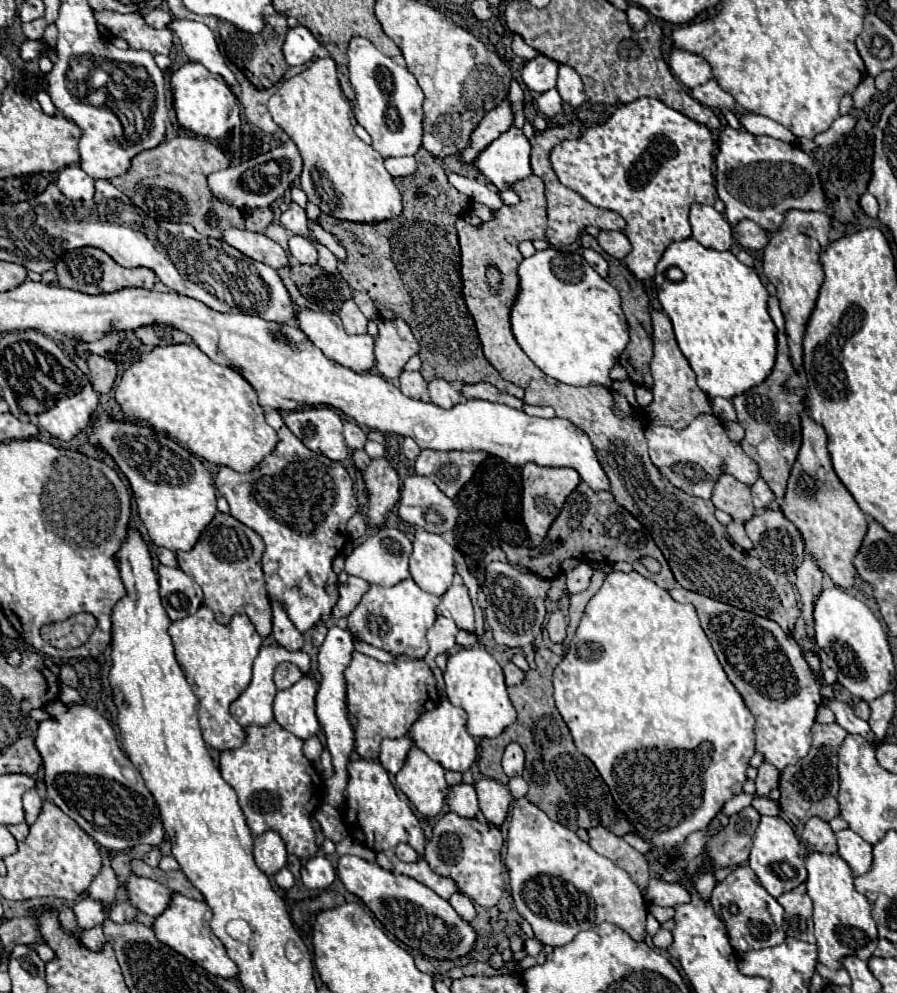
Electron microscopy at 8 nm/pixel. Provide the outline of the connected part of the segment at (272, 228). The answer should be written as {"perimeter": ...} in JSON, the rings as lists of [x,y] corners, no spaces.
{"perimeter":[[[271,223],[271,225],[267,227],[265,235],[267,235],[269,239],[273,239],[275,243],[279,243],[279,245],[287,251],[287,241],[289,241],[289,237],[291,237],[293,233],[289,233],[289,231],[287,231],[283,225],[279,225],[279,223]]]}

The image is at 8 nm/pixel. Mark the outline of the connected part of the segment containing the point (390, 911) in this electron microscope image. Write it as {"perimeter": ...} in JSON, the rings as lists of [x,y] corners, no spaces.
{"perimeter":[[[343,855],[339,859],[337,873],[345,889],[357,895],[383,923],[383,927],[405,945],[437,959],[457,959],[471,951],[477,939],[475,929],[469,923],[461,921],[449,901],[441,899],[433,889],[421,885],[419,881],[413,881],[411,877],[385,871],[377,863],[369,863],[355,855]]]}

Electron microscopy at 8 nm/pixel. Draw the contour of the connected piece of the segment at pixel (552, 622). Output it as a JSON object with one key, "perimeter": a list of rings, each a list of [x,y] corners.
{"perimeter":[[[555,609],[549,617],[549,623],[547,623],[547,633],[549,633],[549,639],[553,643],[561,643],[565,639],[565,627],[567,627],[567,621],[565,621],[565,615]]]}

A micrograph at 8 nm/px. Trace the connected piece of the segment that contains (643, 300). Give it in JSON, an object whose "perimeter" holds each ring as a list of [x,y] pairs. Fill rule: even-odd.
{"perimeter":[[[601,251],[603,257],[607,259],[609,263],[609,283],[621,293],[621,303],[623,303],[623,313],[627,317],[627,323],[629,323],[629,331],[631,331],[631,341],[629,345],[625,347],[619,363],[627,369],[629,373],[629,379],[637,385],[643,385],[643,387],[651,387],[653,385],[653,377],[649,373],[649,361],[653,357],[653,343],[651,343],[651,335],[653,335],[653,329],[651,329],[651,313],[649,313],[649,299],[647,299],[647,293],[643,291],[643,285],[631,275],[631,285],[629,285],[629,277],[627,277],[627,271],[623,269],[623,263],[617,261],[615,257],[607,255],[605,251]]]}

